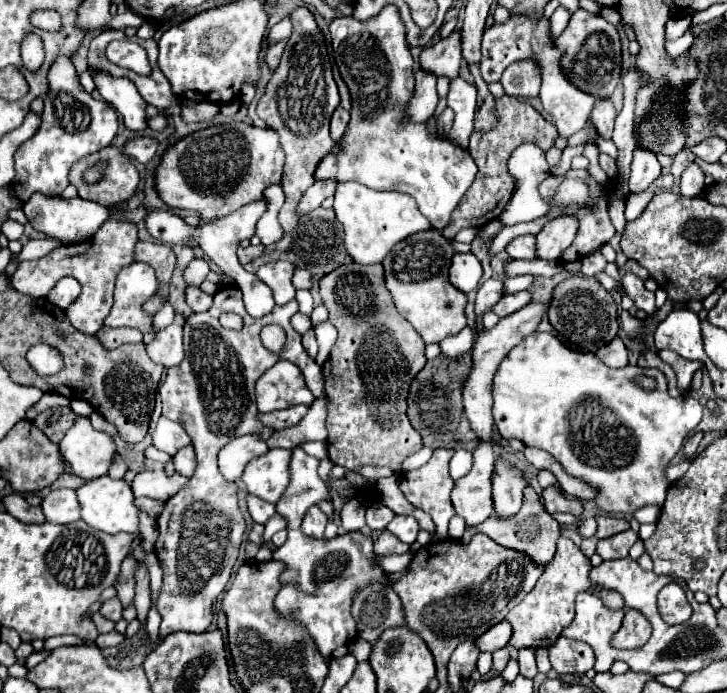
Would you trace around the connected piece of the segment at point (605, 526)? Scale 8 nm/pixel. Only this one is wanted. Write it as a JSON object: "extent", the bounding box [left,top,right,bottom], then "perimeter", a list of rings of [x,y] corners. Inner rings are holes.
{"extent":[597,516,629,538],"perimeter":[[[597,516],[597,538],[609,538],[619,532],[625,532],[629,528],[629,522],[625,518],[613,518],[613,516]]]}

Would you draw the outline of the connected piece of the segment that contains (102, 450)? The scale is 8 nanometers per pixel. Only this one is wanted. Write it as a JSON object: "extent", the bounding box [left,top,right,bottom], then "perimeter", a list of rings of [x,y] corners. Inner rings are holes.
{"extent":[59,414,115,480],"perimeter":[[[77,414],[75,426],[71,426],[71,430],[67,430],[67,434],[61,438],[59,450],[71,464],[75,476],[91,480],[107,474],[111,456],[115,452],[115,442],[109,434],[97,432],[91,426],[89,416]]]}

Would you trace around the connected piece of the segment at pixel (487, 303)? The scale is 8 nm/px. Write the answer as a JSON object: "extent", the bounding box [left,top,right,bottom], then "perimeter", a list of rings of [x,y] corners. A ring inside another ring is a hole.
{"extent":[475,280,503,330],"perimeter":[[[487,280],[479,290],[477,290],[477,300],[475,300],[475,316],[477,316],[477,330],[483,328],[481,316],[491,310],[491,306],[501,298],[503,294],[503,282],[499,280]]]}

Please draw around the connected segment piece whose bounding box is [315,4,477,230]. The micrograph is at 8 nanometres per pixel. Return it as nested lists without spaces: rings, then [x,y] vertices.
[[[389,4],[377,16],[365,22],[359,22],[351,16],[339,16],[329,24],[329,30],[339,74],[351,94],[351,120],[347,132],[339,142],[341,152],[329,152],[319,162],[315,178],[333,178],[337,182],[355,180],[375,190],[395,190],[409,194],[417,200],[419,212],[431,222],[431,226],[443,230],[451,220],[453,208],[473,184],[477,166],[465,148],[453,144],[447,138],[431,134],[429,122],[403,122],[403,110],[407,110],[407,100],[411,100],[411,94],[415,94],[415,78],[413,58],[405,40],[405,26],[399,18],[397,6]]]

